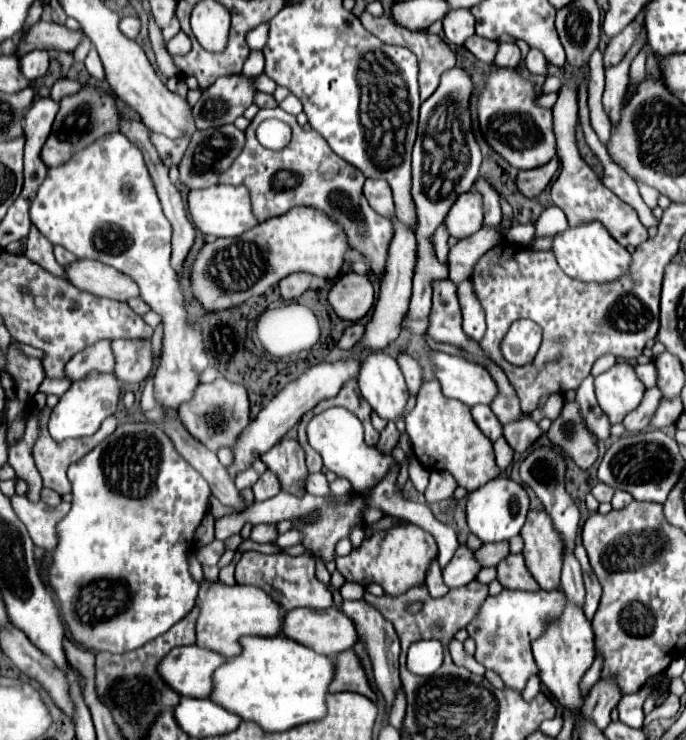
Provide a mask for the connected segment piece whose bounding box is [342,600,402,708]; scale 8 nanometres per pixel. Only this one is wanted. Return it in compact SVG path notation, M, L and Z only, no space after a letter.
M344 600L342 602L342 612L346 616L350 616L354 620L354 624L358 626L360 632L360 640L366 644L372 666L374 666L374 680L378 690L384 694L388 708L392 706L392 700L396 696L396 690L402 686L400 684L400 676L398 676L398 654L400 654L400 642L398 642L398 634L392 628L392 622L384 620L384 616L366 600Z

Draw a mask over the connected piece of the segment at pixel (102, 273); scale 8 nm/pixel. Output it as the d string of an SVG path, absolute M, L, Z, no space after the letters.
M78 260L66 266L66 278L72 286L100 298L128 302L130 298L140 296L140 290L130 276L96 260Z

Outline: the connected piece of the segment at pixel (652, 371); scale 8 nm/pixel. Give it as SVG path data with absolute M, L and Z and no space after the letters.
M650 362L648 364L636 364L634 372L646 388L656 386L656 368L654 368L654 364L650 364Z

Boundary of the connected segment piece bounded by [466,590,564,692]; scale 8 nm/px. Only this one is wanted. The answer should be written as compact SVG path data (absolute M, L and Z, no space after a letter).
M502 590L498 596L488 596L478 616L466 626L470 638L476 640L476 660L502 678L506 687L521 692L530 676L538 674L532 658L530 642L544 632L548 618L558 616L564 608L564 594L558 590Z

